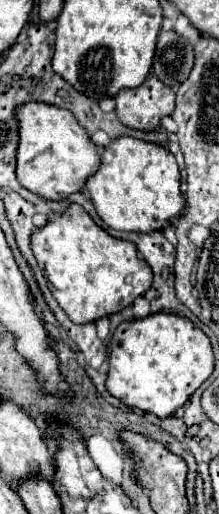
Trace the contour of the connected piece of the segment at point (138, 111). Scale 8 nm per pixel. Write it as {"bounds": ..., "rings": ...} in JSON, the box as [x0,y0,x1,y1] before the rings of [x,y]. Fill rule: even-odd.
{"bounds":[116,75,174,131],"rings":[[[150,75],[138,89],[118,93],[116,113],[120,123],[130,129],[154,131],[160,127],[160,119],[174,111],[174,99],[174,91]]]}

